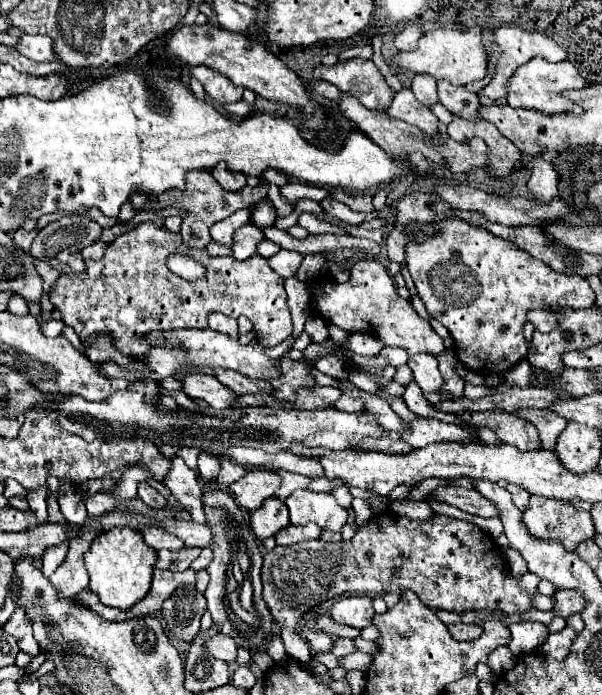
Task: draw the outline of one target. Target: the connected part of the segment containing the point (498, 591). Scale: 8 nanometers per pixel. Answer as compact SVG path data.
M380 511L372 515L368 525L360 527L356 535L348 541L302 541L290 547L274 547L264 555L262 565L262 581L264 581L264 601L272 613L272 617L280 623L280 637L284 639L286 653L298 661L310 661L312 651L310 645L298 637L296 625L300 623L304 611L314 605L332 599L336 595L352 593L352 595L386 595L396 593L402 595L406 591L414 591L426 605L432 609L446 609L458 615L464 615L474 609L500 609L508 615L524 615L534 609L532 595L538 591L538 577L534 573L524 573L522 577L514 577L508 571L508 563L504 559L502 549L494 543L494 539L484 533L476 523L468 523L456 517L434 515L428 521L416 521L392 511Z

